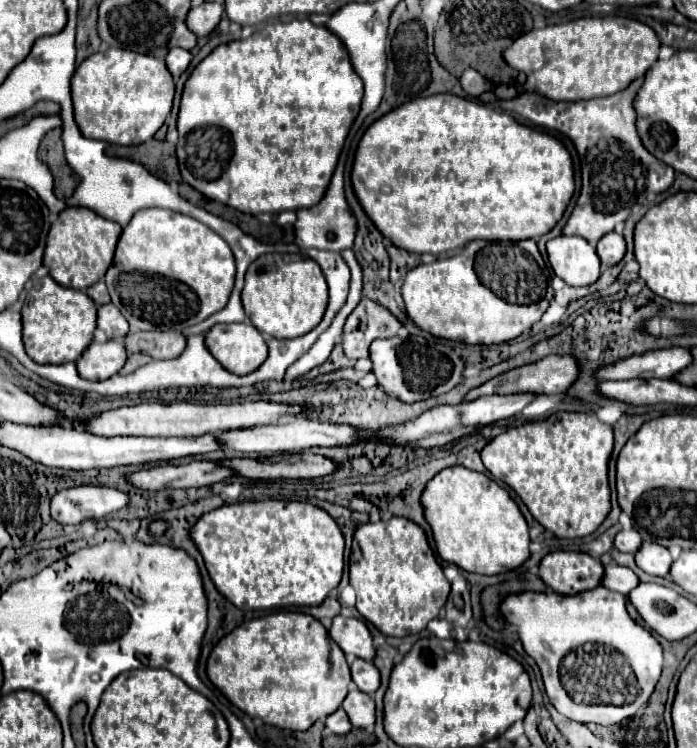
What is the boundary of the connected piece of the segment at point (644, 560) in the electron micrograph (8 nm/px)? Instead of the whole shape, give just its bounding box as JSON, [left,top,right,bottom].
[635,543,673,577]

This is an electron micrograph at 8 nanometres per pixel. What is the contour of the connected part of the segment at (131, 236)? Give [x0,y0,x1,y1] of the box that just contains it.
[105,209,235,331]

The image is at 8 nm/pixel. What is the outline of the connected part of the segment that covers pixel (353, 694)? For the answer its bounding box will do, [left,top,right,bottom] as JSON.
[343,687,375,731]

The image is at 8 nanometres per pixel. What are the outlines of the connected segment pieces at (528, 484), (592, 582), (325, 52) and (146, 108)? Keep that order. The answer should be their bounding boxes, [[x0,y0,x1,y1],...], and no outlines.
[[481,413,613,539],[539,551,605,595],[179,19,363,215],[71,49,175,145]]

